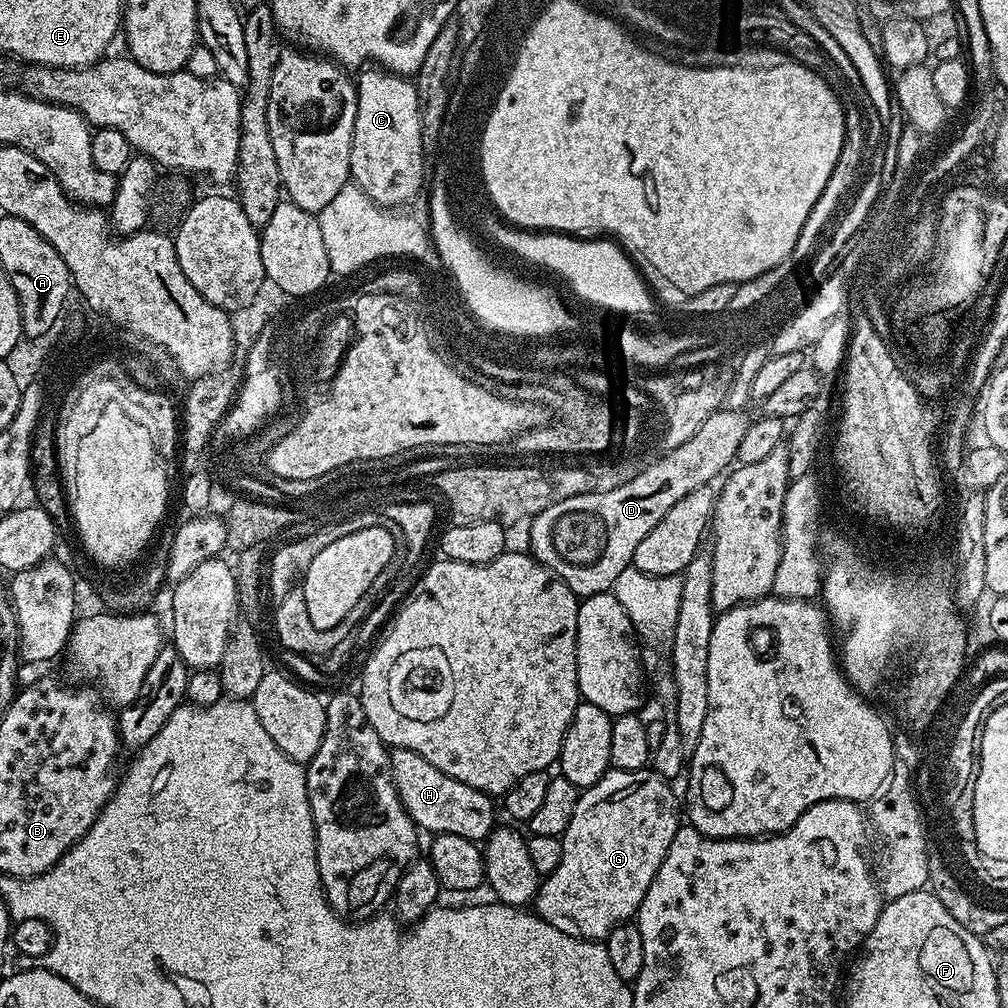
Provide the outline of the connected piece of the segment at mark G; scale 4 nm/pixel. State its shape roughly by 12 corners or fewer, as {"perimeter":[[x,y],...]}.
{"perimeter":[[645,766],[583,789],[535,915],[607,940],[682,826]]}

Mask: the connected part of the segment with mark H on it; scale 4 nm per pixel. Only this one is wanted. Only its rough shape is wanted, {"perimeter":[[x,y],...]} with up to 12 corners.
{"perimeter":[[392,748],[392,780],[428,834],[483,842],[493,797]]}

